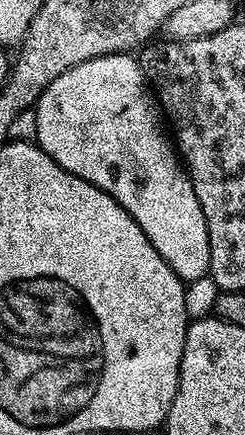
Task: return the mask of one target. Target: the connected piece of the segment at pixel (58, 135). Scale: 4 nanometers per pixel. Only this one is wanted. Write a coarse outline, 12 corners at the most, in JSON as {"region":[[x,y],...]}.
{"region":[[135,55],[58,74],[35,143],[209,275],[194,186]]}

